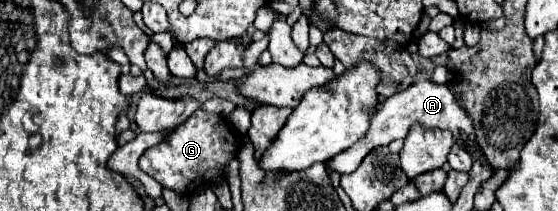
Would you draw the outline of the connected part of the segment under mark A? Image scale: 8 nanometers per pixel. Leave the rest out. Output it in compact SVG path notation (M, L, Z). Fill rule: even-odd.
M429 79L425 81L417 81L411 87L407 87L405 91L399 91L395 95L391 95L389 99L385 99L385 105L381 105L381 109L371 117L371 129L367 131L367 135L363 139L359 139L355 145L351 145L351 149L339 153L339 157L333 157L331 161L327 161L327 167L339 175L351 173L355 171L363 157L375 149L375 147L383 147L389 145L395 139L405 139L409 129L413 125L421 125L425 129L429 127L439 127L439 129L449 129L453 131L455 141L461 145L461 131L465 131L469 135L469 139L475 143L475 135L473 135L473 121L467 115L467 111L457 103L457 97L453 95L453 91L447 85L435 85Z

